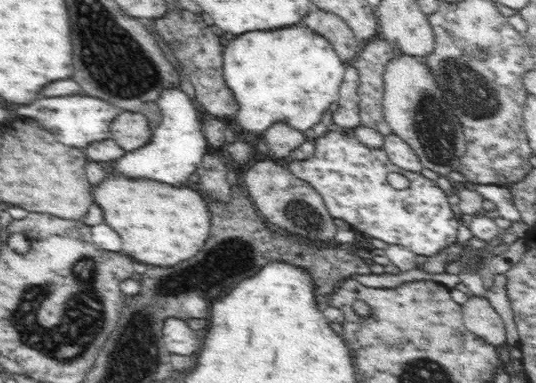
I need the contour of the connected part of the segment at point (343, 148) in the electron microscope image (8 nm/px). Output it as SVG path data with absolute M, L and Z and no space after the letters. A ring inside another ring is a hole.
M346 128L344 132L328 130L314 141L315 157L305 161L289 161L287 169L298 177L310 183L321 195L331 217L343 220L347 225L375 239L381 239L391 245L408 247L417 255L428 258L437 255L441 249L456 241L460 221L451 210L447 201L448 194L436 185L436 180L429 180L421 172L407 172L388 161L383 148L371 149L355 136L354 128ZM388 173L401 173L409 179L409 187L395 189L387 182Z

